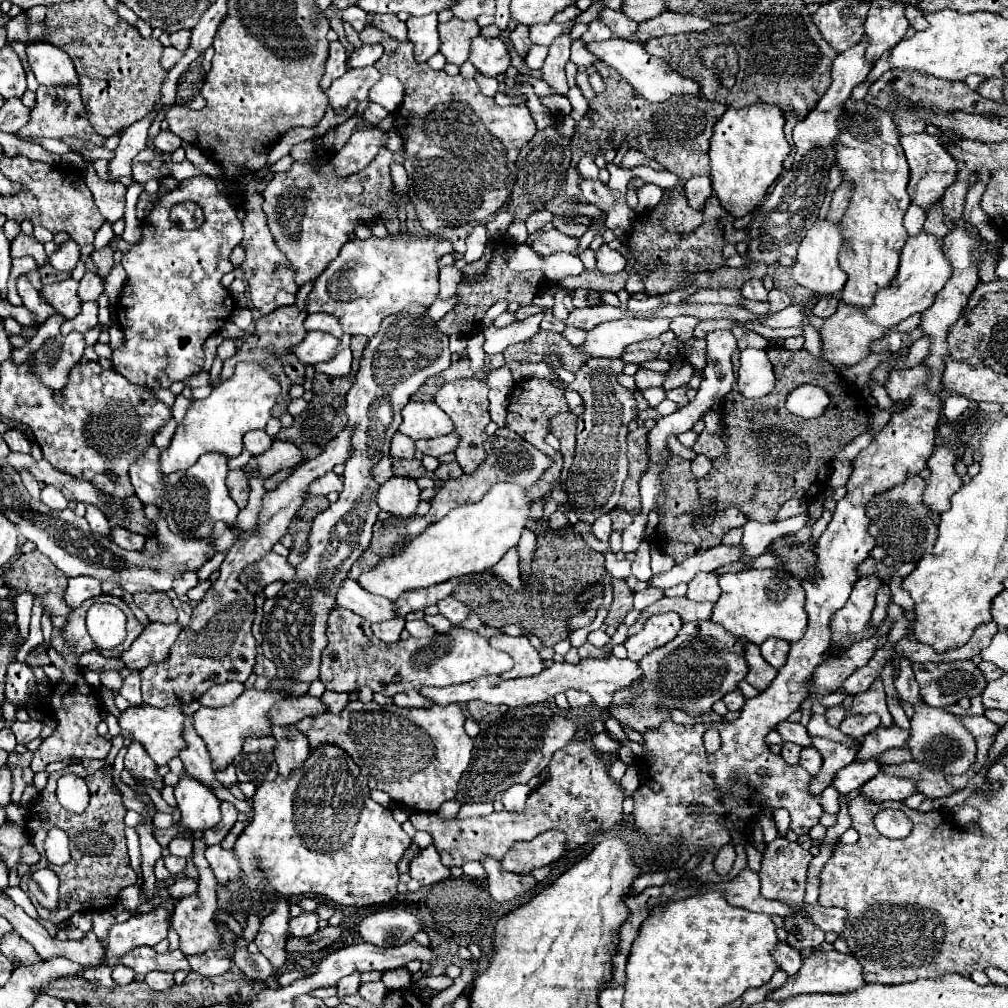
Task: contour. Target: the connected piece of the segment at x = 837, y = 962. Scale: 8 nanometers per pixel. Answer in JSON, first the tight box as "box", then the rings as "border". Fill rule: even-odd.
{"box":[767,949,865,1001],"border":[[[815,949],[809,957],[805,957],[797,975],[789,977],[785,981],[785,985],[771,991],[767,997],[773,999],[773,1001],[779,1001],[779,999],[787,999],[787,997],[793,997],[793,995],[801,995],[803,991],[811,991],[811,993],[847,993],[847,991],[855,991],[863,983],[865,981],[863,981],[861,965],[859,965],[859,961],[855,961],[855,957],[839,953],[839,951]]]}

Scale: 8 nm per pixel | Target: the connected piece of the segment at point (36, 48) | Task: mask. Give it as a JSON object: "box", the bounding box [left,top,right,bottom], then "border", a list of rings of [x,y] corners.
{"box":[27,41,79,87],"border":[[[39,41],[33,43],[33,47],[27,47],[27,57],[39,85],[79,87],[79,77],[75,73],[73,61],[63,49]]]}

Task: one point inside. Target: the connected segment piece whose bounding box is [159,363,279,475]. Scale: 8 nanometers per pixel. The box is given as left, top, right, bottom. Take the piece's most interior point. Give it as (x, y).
(243, 403)

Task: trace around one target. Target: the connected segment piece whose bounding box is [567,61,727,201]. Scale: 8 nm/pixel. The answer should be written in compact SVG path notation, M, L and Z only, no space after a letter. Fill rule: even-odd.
M597 61L595 67L607 89L589 101L589 111L577 123L575 137L571 139L573 159L567 171L567 197L579 201L579 159L585 153L601 155L601 149L619 149L621 141L629 141L631 149L639 149L647 157L661 163L667 171L679 177L682 185L695 175L709 175L709 139L713 135L713 125L727 111L725 105L707 101L705 97L673 97L671 101L651 105L647 99L639 97L639 93L635 93L635 89L623 81L623 77L619 77L619 73L607 63ZM693 113L697 119L695 127L691 127Z

